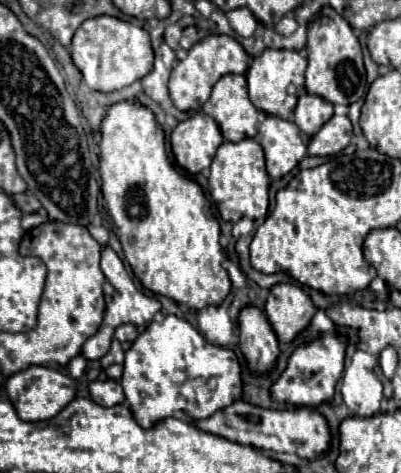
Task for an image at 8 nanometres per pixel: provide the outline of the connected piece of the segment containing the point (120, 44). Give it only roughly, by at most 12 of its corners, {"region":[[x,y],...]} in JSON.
{"region":[[114,16],[86,20],[72,62],[114,92],[154,68],[150,34]]}

